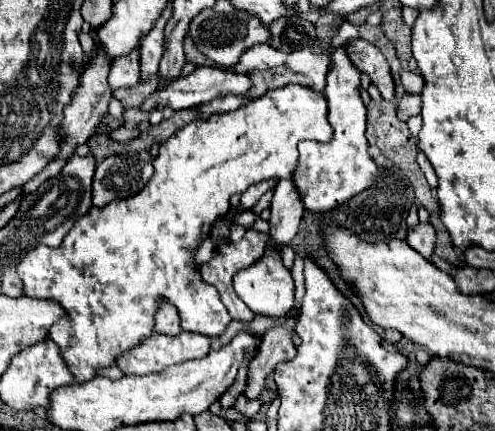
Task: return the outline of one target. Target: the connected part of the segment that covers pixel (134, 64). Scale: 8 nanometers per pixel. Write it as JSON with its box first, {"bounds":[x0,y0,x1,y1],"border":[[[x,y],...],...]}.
{"bounds":[108,50,140,90],"border":[[[138,50],[130,52],[128,56],[122,56],[122,58],[116,58],[112,62],[112,68],[110,68],[110,74],[108,74],[108,86],[110,90],[116,90],[116,88],[132,88],[138,84],[138,76],[140,76],[140,60],[138,60]]]}

